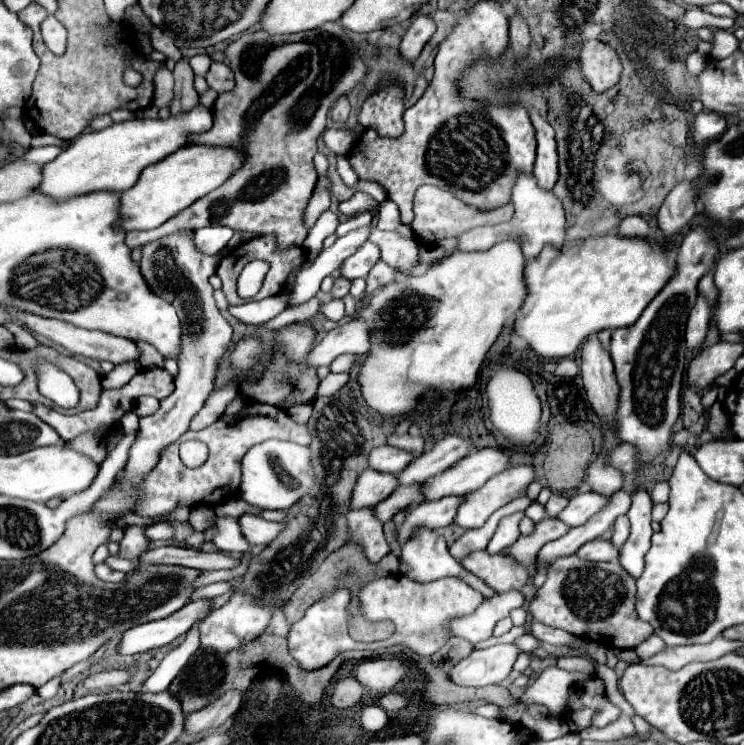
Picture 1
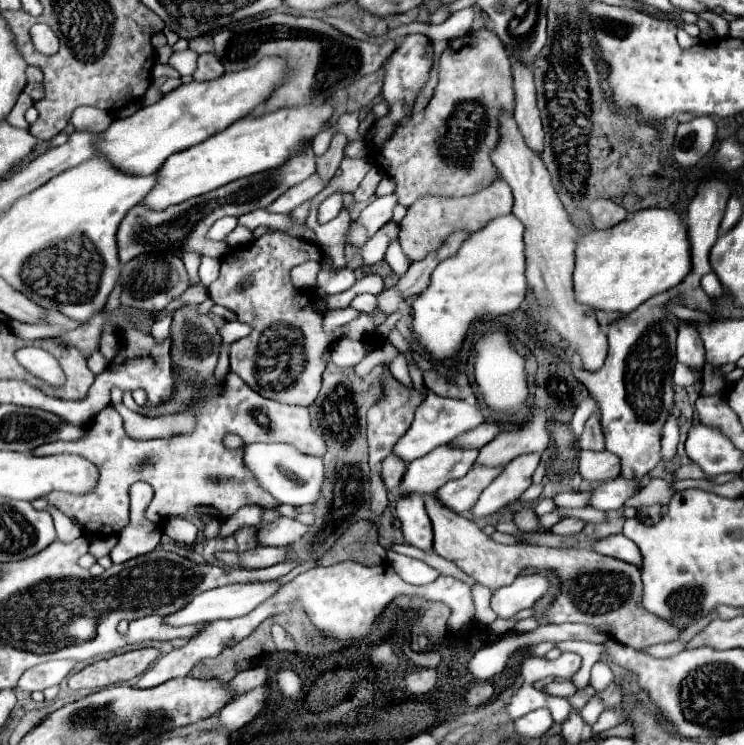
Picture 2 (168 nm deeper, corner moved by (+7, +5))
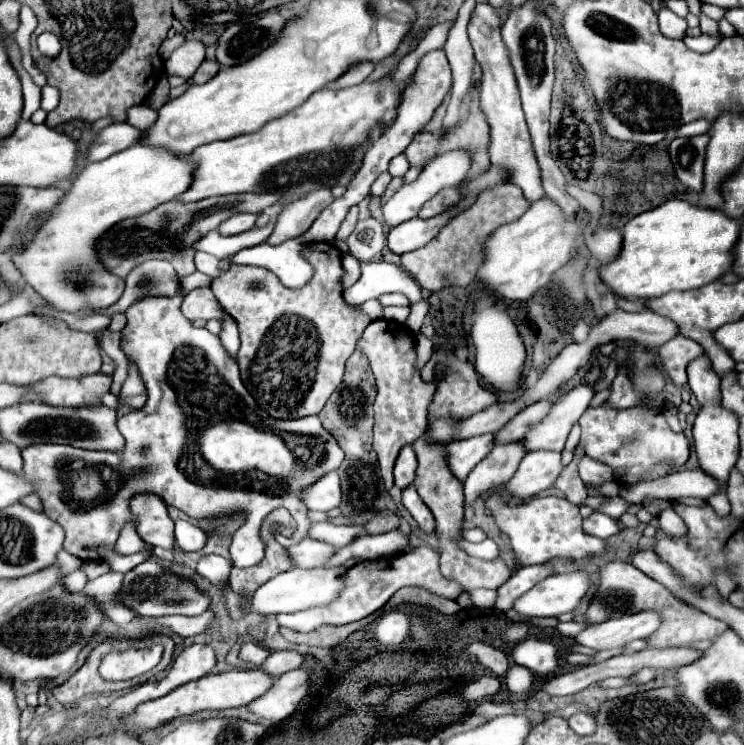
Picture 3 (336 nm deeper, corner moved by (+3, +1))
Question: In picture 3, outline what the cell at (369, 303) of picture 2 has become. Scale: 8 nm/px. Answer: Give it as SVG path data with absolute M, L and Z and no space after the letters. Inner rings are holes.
M386 307L384 309L384 319L388 321L396 321L396 323L404 323L410 315L410 307Z

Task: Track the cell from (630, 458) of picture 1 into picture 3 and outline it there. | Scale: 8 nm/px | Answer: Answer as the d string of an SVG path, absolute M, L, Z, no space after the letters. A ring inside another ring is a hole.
M586 455L578 461L578 473L580 473L580 479L590 485L602 485L606 481L612 481L612 471L608 471L608 467L604 467L602 463L596 463Z

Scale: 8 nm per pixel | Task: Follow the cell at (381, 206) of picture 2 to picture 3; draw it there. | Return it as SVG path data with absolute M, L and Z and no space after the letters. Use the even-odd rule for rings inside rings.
M452 149L452 151L446 151L442 155L436 155L426 167L424 171L420 173L420 177L412 183L406 183L402 185L384 205L382 205L382 213L384 213L384 221L388 223L388 227L396 227L412 217L418 215L420 207L430 201L438 191L446 189L446 187L456 187L460 185L464 179L466 179L466 173L470 171L470 165L472 165L472 151L468 149Z

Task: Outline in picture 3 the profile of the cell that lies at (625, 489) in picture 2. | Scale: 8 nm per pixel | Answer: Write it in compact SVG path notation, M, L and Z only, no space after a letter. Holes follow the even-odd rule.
M680 469L664 479L654 479L652 483L638 483L636 487L622 487L620 497L624 497L632 505L640 505L646 497L660 497L666 501L674 501L680 497L698 497L708 499L720 493L722 483L708 475L702 469Z

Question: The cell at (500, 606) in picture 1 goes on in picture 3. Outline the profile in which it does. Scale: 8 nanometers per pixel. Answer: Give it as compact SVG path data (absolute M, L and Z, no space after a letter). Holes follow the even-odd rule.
M584 571L552 575L524 593L514 609L526 617L560 617L578 607L590 587L590 577Z

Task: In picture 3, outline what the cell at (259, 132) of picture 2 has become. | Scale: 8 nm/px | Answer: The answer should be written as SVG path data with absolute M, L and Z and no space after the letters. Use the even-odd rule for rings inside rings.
M382 77L344 89L326 87L310 95L298 111L266 123L256 133L198 147L188 157L198 163L196 179L180 199L188 203L232 193L280 193L284 199L292 199L320 187L346 187L362 165L374 129L382 123L386 111L398 107L406 85L396 85L392 77Z

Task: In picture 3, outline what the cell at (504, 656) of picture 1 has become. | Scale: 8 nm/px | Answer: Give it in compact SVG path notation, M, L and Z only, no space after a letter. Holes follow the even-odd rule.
M640 611L634 615L622 615L618 619L608 619L600 625L592 625L580 635L574 637L578 645L600 649L616 649L624 647L634 639L650 637L662 623L662 615L658 611Z

